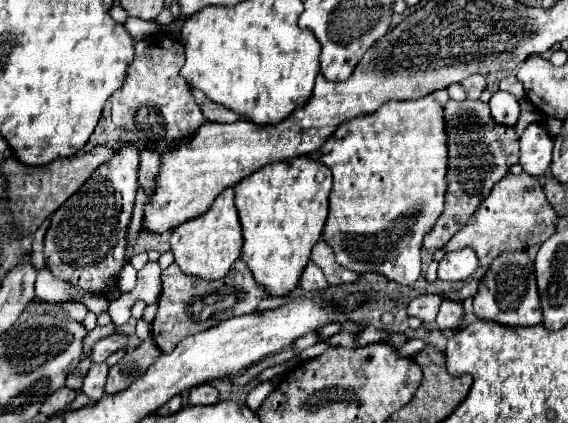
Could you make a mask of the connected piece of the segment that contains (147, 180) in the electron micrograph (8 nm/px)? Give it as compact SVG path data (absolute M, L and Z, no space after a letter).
M143 150L141 152L141 164L139 164L139 186L143 188L145 196L153 196L155 192L155 180L157 180L157 170L161 166L161 160L157 152Z

